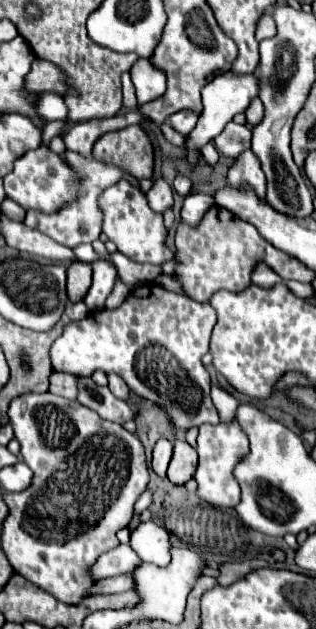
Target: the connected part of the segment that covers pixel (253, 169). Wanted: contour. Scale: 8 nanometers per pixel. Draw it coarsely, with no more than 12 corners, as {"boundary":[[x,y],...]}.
{"boundary":[[245,150],[229,168],[231,184],[245,182],[265,198],[259,158]]}

